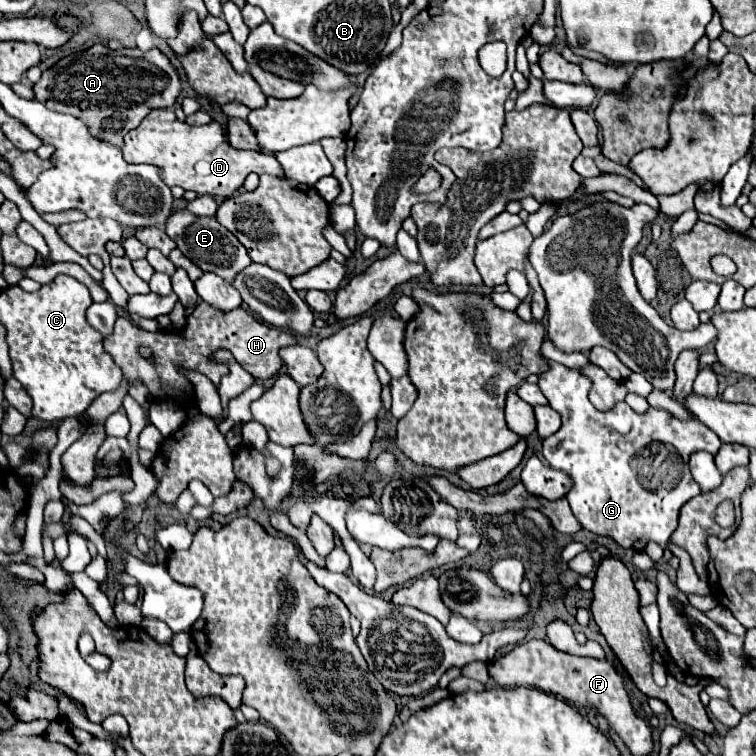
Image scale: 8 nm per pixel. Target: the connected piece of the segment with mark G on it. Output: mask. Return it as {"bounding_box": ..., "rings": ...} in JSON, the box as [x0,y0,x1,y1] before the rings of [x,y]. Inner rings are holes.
{"bounding_box":[537,359,721,551],"rings":[[[551,359],[547,361],[547,367],[547,371],[539,373],[537,385],[547,397],[549,405],[561,413],[563,423],[557,433],[543,439],[543,455],[553,469],[559,469],[571,477],[573,487],[567,491],[565,499],[569,501],[575,517],[587,531],[595,535],[607,535],[619,545],[635,551],[643,551],[649,541],[665,547],[677,527],[679,509],[685,505],[685,501],[701,493],[699,485],[689,473],[689,455],[693,451],[717,453],[721,447],[721,439],[697,419],[679,421],[671,417],[671,413],[661,409],[649,409],[647,413],[639,415],[623,401],[607,413],[597,411],[589,401],[589,377]]]}

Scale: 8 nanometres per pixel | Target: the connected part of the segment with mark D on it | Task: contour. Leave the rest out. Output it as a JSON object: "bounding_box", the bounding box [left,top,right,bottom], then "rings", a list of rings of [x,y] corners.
{"bounding_box":[123,109,281,197],"rings":[[[171,109],[151,111],[137,129],[129,131],[123,145],[123,157],[127,163],[149,163],[161,167],[163,181],[169,187],[179,185],[183,189],[191,189],[199,195],[211,197],[231,197],[243,185],[249,173],[267,173],[281,177],[279,163],[273,155],[233,149],[225,141],[225,131],[221,123],[213,121],[209,125],[191,127],[177,121]]]}

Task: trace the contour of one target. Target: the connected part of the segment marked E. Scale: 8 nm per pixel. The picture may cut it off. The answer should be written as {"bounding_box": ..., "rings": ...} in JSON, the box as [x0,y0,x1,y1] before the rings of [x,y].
{"bounding_box":[167,211,251,283],"rings":[[[177,211],[167,221],[167,235],[177,243],[177,247],[183,251],[187,259],[191,259],[201,271],[209,271],[219,275],[221,279],[233,283],[237,273],[241,273],[245,267],[251,265],[251,257],[247,249],[233,237],[215,217],[197,217],[193,213]]]}

